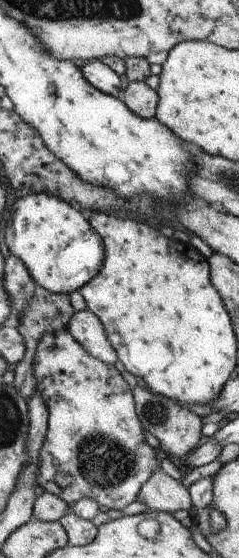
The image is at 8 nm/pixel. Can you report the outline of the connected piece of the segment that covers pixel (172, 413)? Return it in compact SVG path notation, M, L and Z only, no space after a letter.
M133 382L131 390L136 404L135 410L143 429L150 431L158 439L161 449L167 455L186 457L196 446L201 445L203 425L198 410L157 394L141 382Z

